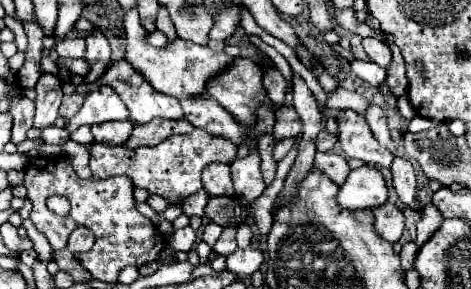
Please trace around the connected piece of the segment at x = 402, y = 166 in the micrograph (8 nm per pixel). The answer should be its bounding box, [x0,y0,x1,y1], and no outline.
[390,156,416,206]

